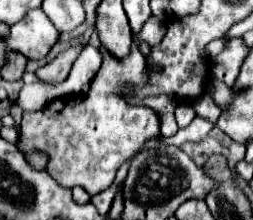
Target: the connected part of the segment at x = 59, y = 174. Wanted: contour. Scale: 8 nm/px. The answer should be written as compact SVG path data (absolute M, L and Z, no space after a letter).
M151 16L142 27L139 35L133 38L130 55L126 59L118 60L114 57L104 55L104 63L96 75L96 79L92 81L92 89L88 93L78 93L72 95L68 99L68 95L58 97L54 101L50 101L46 107L42 107L40 111L24 111L22 117L22 143L18 145L22 151L28 149L40 149L46 151L50 155L50 163L48 163L48 173L60 181L60 185L64 187L84 187L90 195L96 195L104 189L108 189L116 177L116 171L120 169L120 165L128 159L132 159L132 153L140 151L142 145L148 139L154 139L160 135L160 119L155 111L144 106L131 106L124 101L122 97L122 85L131 85L132 87L142 87L148 82L145 71L145 60L138 49L140 41L147 42L150 47L154 47L161 43L166 31L166 23L158 18Z

